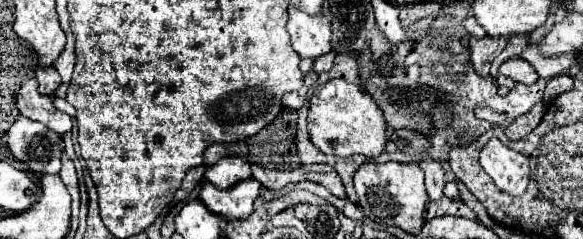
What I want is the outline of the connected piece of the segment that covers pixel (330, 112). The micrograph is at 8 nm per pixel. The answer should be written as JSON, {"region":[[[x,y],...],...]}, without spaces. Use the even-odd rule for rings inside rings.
{"region":[[[332,80],[332,84],[336,88],[334,96],[324,100],[320,96],[320,90],[316,90],[314,96],[310,98],[310,110],[308,110],[310,140],[324,154],[334,154],[340,158],[354,154],[364,154],[366,158],[380,156],[388,142],[388,134],[386,134],[388,124],[382,118],[380,108],[360,86],[342,80]]]}

